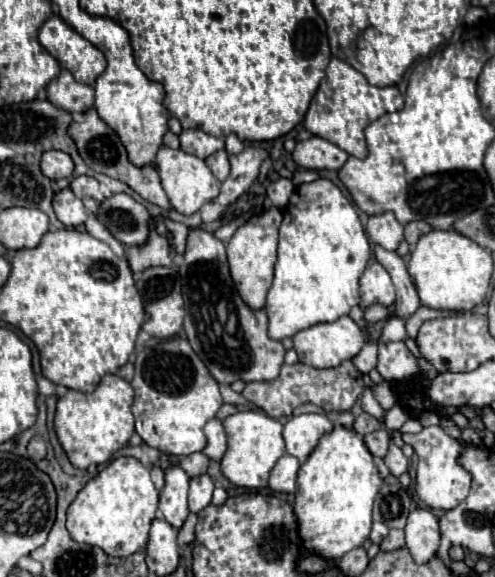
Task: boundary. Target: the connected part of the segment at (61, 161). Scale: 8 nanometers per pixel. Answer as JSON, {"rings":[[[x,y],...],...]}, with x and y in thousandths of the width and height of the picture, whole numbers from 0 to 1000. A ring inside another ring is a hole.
{"rings":[[[97,260],[85,267],[85,302],[97,305],[101,312],[125,312],[125,308],[141,308],[149,298],[149,281],[133,263],[117,263],[117,260]]]}

